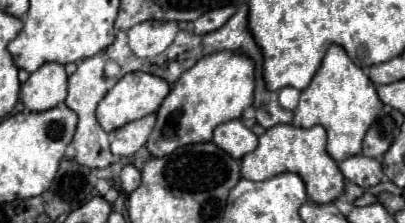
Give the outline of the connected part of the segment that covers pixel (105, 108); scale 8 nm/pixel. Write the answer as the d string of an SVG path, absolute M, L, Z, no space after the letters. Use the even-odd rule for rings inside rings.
M132 72L132 74L126 74L124 78L120 78L116 82L116 86L100 100L98 104L98 110L96 110L96 120L100 122L102 130L104 132L112 132L112 130L118 130L120 126L128 124L128 122L134 122L134 120L140 120L148 114L154 114L158 108L160 108L160 102L166 98L166 94L170 92L170 86L166 80L158 78L158 76L152 76L152 74L146 74L146 72Z

